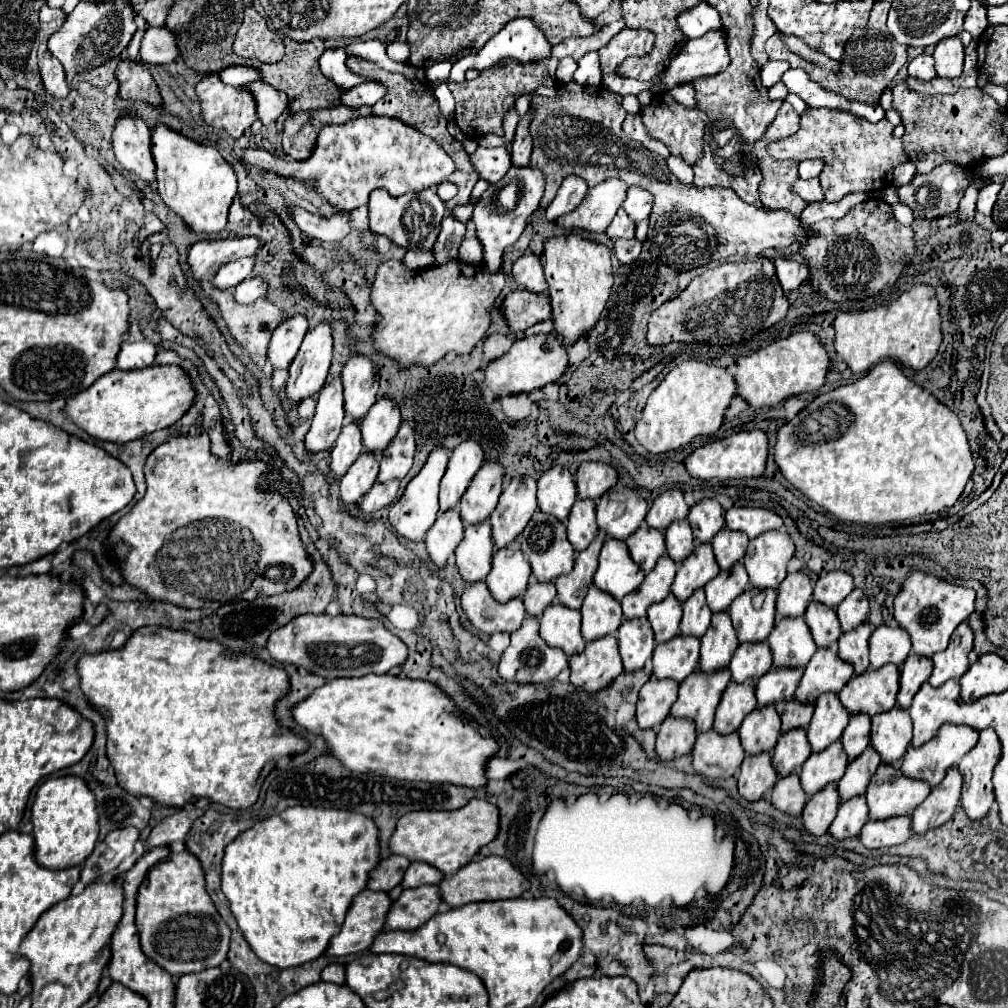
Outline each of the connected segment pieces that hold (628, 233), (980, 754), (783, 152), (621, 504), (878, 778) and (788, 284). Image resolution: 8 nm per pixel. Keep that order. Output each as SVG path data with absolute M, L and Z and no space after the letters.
M619 210L615 214L615 218L611 220L607 232L605 232L611 240L619 240L619 238L633 238L635 236L635 224L627 218L627 214L623 210Z
M983 730L979 732L977 746L959 762L959 772L963 776L961 804L973 822L983 820L995 802L991 776L999 754L1001 746L997 734L993 730Z
M807 108L807 114L801 118L801 128L797 134L787 138L787 142L777 142L767 146L767 152L773 158L793 158L793 160L809 160L809 158L821 158L825 162L823 172L819 174L821 188L825 192L825 202L839 202L843 196L853 194L853 192L871 192L871 190L881 190L891 186L891 172L906 161L905 151L900 138L893 138L893 126L885 120L871 124L869 120L861 116L853 116L847 112L837 112L837 110L827 110L827 108Z
M617 484L597 502L597 524L599 528L615 538L627 540L645 520L647 502L637 496L635 490Z
M881 764L865 792L869 820L877 822L895 816L911 816L929 792L931 788L927 788L925 782L903 778L899 768Z
M777 256L773 262L775 262L777 278L779 278L781 288L783 288L785 294L795 290L795 288L799 288L809 276L809 268L803 262L787 260L787 258L781 258L781 256Z

